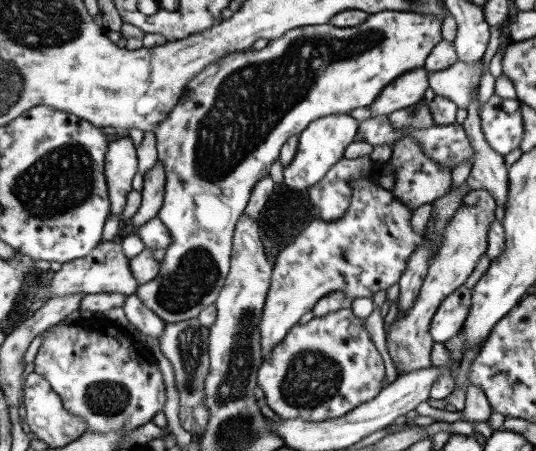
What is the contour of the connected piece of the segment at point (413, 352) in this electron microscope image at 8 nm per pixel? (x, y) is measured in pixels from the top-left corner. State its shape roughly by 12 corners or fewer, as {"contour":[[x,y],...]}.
{"contour":[[472,189],[442,228],[412,307],[385,333],[400,376],[431,365],[432,316],[462,287],[495,221]]}

